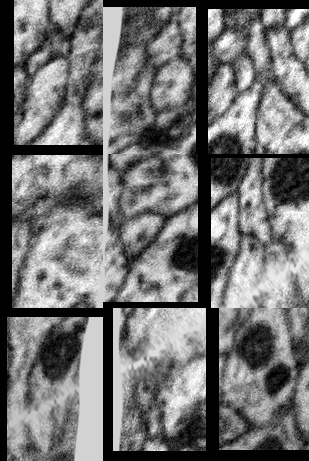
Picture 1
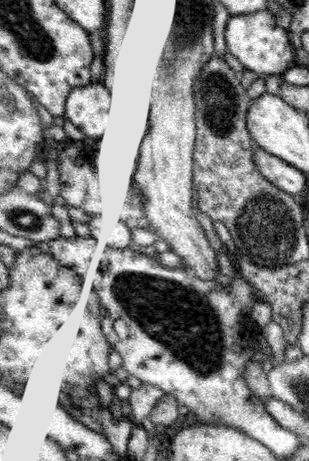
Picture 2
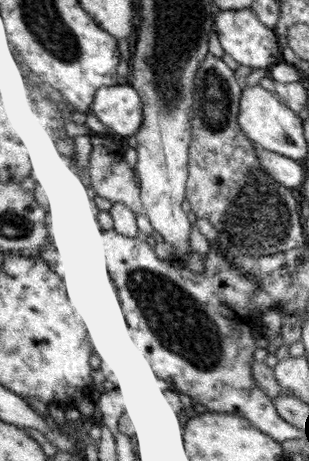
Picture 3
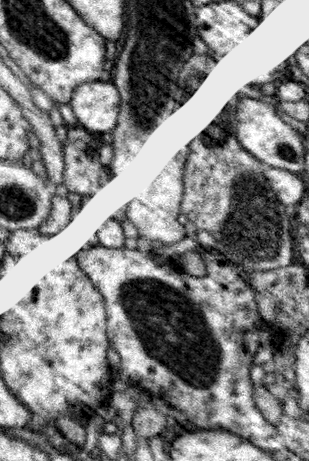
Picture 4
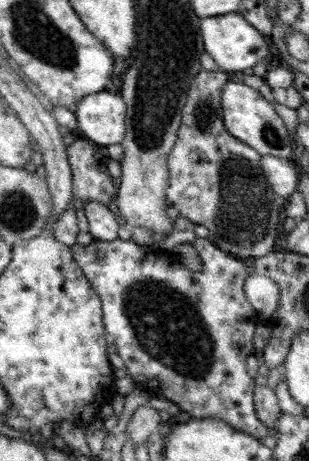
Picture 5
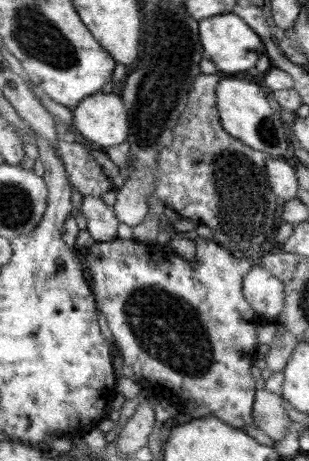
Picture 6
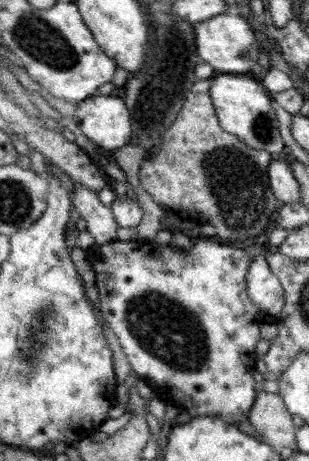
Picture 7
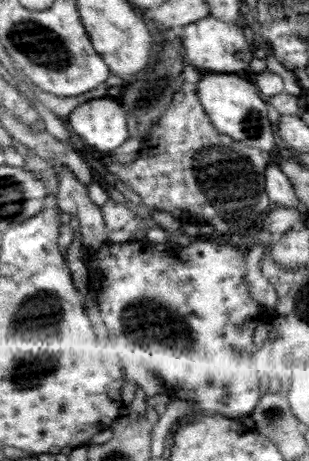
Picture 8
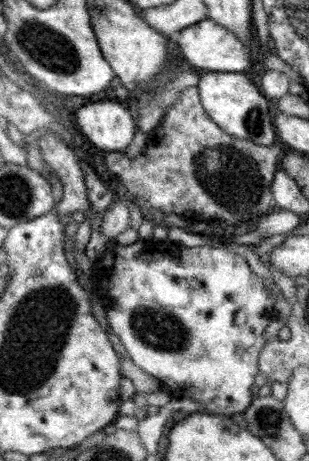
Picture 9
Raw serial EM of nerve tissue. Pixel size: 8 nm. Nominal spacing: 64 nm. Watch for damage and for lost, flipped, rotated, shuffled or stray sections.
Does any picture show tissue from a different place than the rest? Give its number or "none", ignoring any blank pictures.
1

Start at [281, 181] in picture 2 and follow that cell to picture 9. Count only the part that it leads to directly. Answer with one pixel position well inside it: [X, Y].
[286, 193]

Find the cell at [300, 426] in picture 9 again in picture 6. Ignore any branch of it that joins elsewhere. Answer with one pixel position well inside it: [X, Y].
[307, 378]

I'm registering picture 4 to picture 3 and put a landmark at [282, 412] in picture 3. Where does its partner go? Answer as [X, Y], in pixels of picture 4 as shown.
[276, 427]

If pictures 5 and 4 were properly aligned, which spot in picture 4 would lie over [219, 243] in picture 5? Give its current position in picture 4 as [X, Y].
[225, 251]

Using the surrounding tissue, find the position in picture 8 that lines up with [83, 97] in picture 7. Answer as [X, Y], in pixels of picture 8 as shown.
[77, 97]

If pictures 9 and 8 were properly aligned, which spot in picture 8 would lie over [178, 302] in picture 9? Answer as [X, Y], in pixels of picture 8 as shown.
[172, 302]

